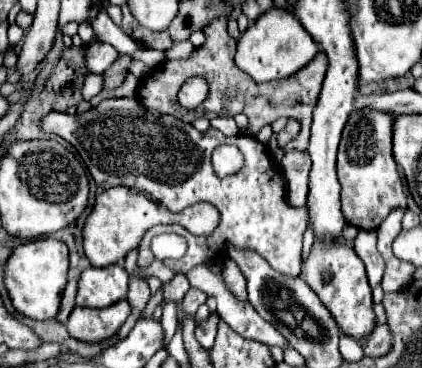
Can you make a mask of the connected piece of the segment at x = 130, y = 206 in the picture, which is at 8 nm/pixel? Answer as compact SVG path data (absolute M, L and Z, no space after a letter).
M111 187L97 195L95 207L83 227L83 249L93 267L109 267L137 249L143 235L159 223L159 203L129 187Z

